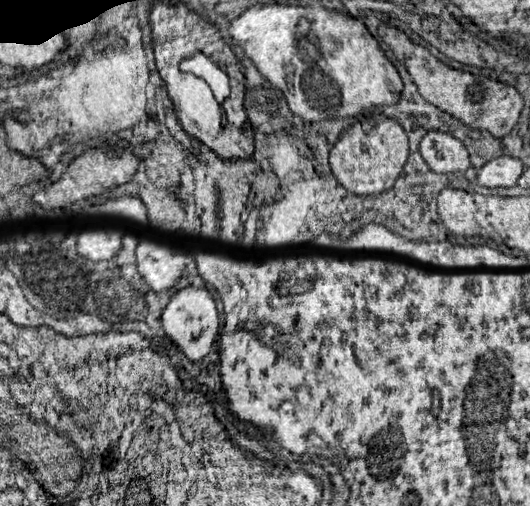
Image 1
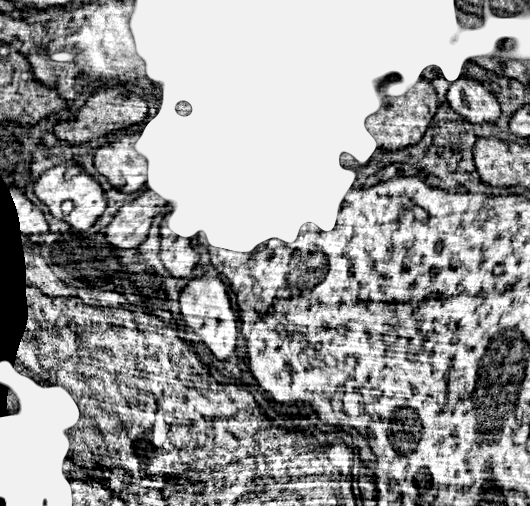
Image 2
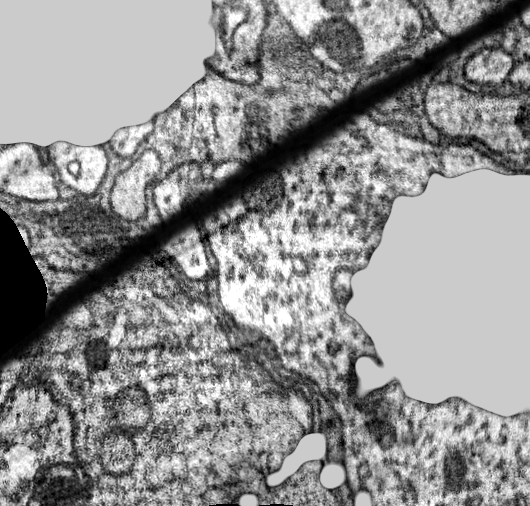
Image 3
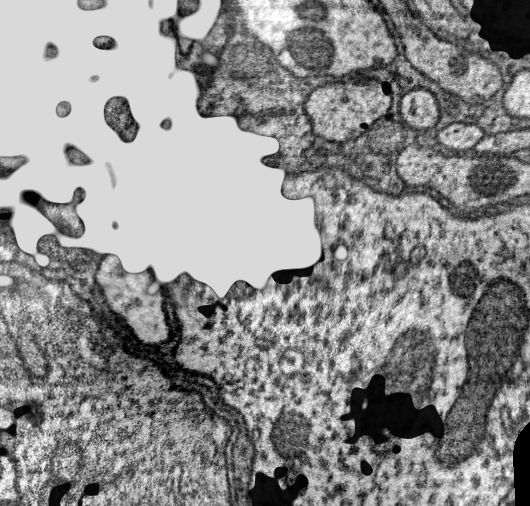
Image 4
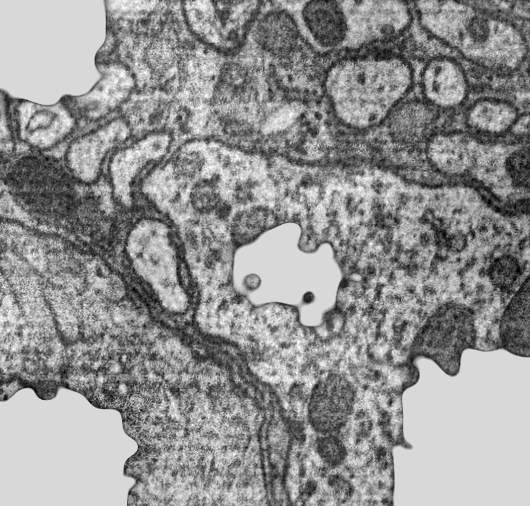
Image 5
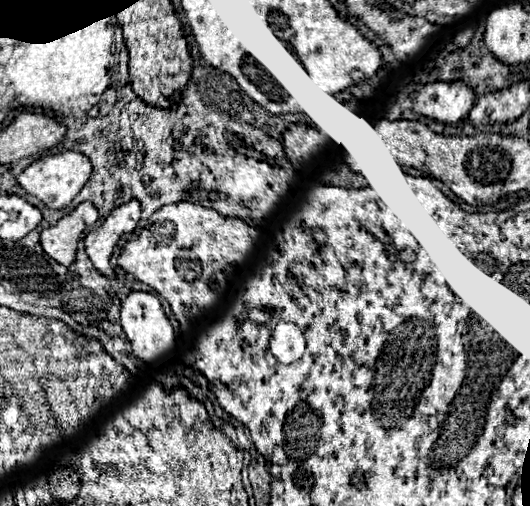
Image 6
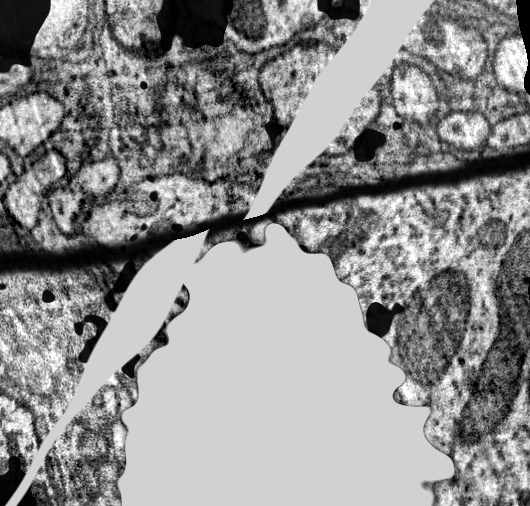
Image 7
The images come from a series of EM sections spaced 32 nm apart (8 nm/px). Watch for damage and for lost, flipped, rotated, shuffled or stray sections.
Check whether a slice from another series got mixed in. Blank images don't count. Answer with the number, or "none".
none

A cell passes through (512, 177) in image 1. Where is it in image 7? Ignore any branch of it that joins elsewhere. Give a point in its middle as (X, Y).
(461, 131)

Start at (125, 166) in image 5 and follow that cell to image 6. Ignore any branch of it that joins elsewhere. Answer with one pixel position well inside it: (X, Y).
(101, 243)

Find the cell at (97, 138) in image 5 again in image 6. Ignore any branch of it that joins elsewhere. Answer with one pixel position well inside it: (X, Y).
(60, 242)

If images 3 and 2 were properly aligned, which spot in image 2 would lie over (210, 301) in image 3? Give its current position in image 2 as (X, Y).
(244, 381)

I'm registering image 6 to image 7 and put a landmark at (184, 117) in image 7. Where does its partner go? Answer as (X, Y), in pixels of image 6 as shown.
(195, 152)

